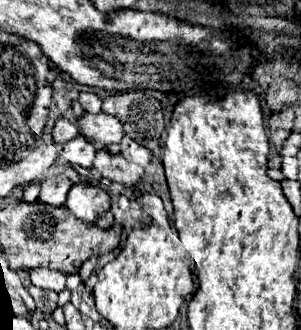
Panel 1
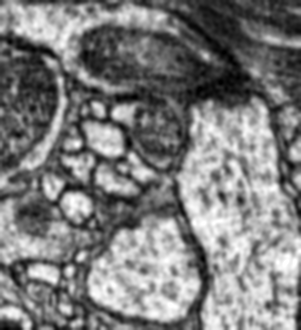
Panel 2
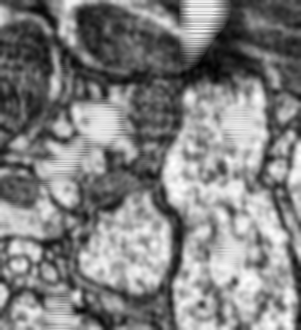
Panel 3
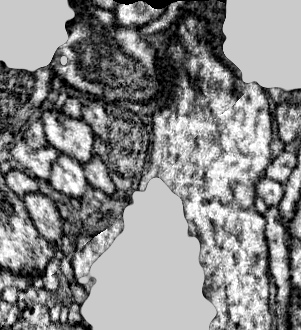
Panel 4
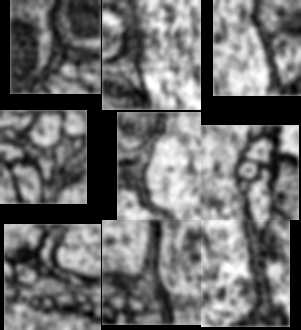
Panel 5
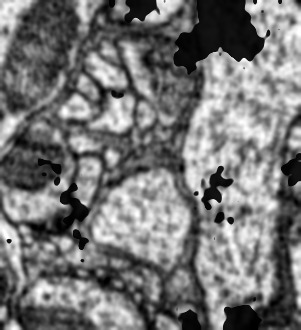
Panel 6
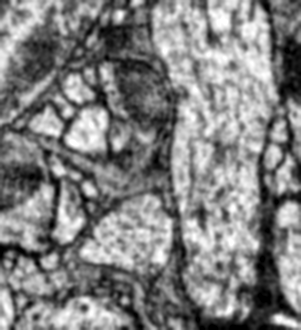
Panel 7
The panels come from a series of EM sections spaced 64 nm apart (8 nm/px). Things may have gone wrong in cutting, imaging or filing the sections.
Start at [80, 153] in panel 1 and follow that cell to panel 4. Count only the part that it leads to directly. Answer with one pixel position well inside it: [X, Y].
[38, 162]

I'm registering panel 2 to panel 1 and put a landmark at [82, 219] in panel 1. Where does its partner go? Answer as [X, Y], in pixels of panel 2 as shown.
[70, 220]

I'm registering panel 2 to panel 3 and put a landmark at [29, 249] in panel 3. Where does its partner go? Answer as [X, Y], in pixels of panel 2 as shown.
[47, 275]

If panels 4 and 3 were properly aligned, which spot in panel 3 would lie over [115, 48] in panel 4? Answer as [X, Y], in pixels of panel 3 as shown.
[122, 13]

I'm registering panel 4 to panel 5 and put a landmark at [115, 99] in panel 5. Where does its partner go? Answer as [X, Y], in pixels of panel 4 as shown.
[124, 132]

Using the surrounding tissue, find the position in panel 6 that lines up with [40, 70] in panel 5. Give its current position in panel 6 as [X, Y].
[80, 51]

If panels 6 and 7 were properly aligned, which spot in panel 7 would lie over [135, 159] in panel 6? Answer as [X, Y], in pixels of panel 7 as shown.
[116, 194]

